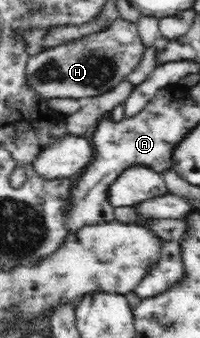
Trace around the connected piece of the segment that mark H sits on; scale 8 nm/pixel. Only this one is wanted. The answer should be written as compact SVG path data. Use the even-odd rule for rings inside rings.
M117 20L105 30L93 33L60 45L45 49L42 53L29 57L26 65L26 86L34 90L40 98L82 100L101 96L119 89L122 79L140 63L145 46L134 23Z

